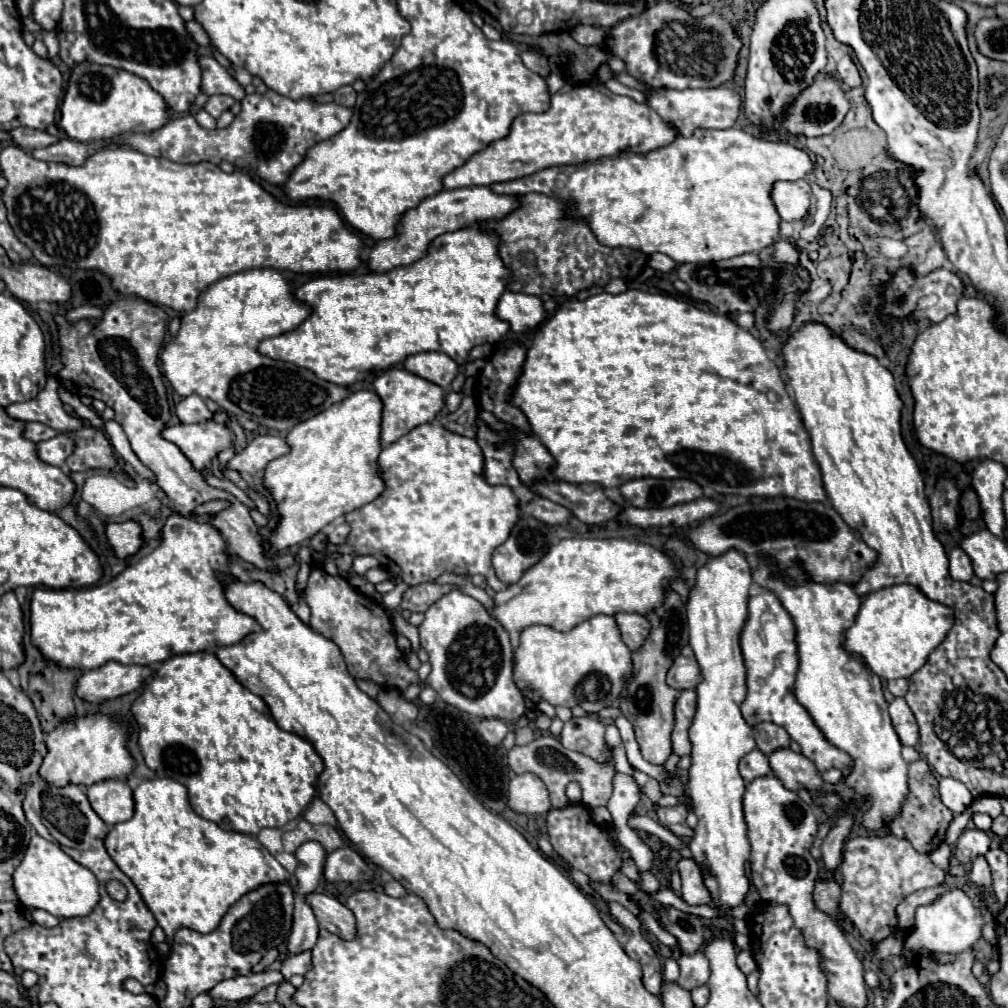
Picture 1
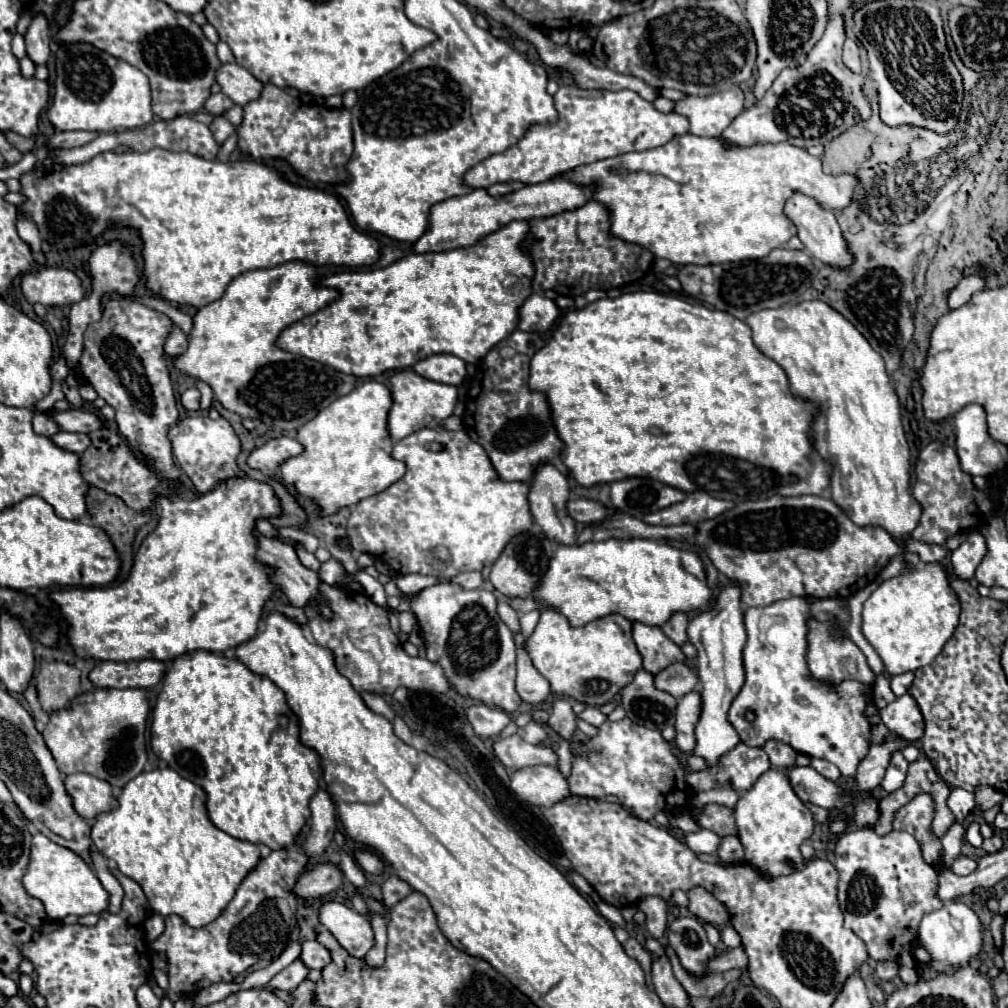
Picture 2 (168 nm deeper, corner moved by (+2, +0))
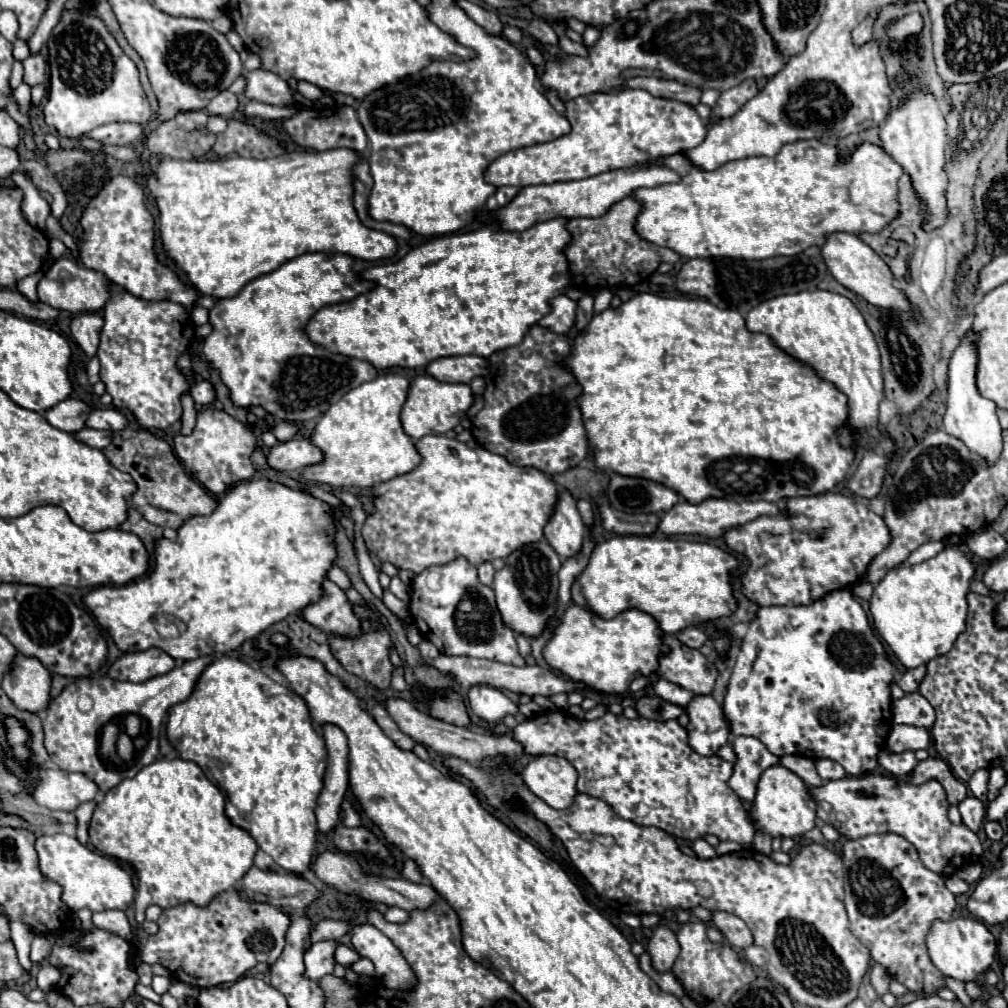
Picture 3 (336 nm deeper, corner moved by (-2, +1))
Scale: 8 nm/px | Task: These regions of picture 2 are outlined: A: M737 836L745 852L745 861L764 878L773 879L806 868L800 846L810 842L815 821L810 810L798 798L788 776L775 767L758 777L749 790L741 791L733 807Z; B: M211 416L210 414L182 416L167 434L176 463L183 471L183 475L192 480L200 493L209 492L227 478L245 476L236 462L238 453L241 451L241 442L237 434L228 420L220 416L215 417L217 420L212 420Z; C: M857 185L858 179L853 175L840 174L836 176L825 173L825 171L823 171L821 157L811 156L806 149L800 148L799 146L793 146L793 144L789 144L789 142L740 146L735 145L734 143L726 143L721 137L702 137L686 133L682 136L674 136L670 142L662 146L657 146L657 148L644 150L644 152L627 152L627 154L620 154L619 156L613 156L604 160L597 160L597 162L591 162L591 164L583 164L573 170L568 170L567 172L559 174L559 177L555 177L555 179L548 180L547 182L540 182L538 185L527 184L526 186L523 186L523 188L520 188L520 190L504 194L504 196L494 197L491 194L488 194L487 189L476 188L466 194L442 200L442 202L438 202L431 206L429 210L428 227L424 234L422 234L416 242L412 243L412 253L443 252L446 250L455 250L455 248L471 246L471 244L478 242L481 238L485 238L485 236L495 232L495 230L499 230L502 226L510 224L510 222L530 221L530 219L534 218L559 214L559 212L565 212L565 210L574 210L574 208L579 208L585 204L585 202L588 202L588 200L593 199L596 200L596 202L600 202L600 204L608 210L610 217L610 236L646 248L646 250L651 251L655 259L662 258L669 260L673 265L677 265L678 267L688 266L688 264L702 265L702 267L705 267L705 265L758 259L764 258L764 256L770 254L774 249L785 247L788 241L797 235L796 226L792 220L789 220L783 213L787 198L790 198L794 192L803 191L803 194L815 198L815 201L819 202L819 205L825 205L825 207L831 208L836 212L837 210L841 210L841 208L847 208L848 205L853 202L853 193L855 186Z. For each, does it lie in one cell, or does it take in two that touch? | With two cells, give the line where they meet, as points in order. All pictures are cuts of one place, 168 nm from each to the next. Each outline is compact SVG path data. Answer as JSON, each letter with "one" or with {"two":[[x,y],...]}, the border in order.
{"A":"one","B":"one","C":{"two":[[559,177],[569,179],[577,185],[590,186],[593,198]]}}

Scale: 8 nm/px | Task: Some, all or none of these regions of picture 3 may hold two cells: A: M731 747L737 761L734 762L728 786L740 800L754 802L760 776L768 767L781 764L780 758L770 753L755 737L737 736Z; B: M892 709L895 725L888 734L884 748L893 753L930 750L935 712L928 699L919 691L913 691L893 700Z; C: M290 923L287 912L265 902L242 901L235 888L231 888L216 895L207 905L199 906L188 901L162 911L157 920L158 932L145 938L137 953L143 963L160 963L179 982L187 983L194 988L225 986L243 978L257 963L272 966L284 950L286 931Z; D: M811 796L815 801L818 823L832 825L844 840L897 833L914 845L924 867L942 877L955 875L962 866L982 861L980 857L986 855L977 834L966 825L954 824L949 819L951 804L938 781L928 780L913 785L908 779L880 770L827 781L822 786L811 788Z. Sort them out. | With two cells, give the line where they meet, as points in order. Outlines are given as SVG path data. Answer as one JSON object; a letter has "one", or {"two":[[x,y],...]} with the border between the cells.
{"A":"one","B":{"two":[[895,724],[913,724],[930,729]]},"C":"one","D":"one"}

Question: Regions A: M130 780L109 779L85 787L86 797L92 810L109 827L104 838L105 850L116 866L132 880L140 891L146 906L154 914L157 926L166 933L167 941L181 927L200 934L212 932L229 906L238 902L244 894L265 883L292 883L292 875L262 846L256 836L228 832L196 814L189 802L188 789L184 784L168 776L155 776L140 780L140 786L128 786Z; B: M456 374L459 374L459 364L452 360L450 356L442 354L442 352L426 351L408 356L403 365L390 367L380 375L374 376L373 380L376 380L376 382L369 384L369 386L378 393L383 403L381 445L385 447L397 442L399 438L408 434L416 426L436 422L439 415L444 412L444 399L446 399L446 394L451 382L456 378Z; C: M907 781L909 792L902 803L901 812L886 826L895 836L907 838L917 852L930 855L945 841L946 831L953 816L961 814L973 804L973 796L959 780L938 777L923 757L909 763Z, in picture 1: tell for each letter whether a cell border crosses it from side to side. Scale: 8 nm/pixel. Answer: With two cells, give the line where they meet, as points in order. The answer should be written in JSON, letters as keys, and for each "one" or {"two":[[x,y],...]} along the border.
{"A":{"two":[[134,786],[131,793],[131,816],[109,827]]},"B":{"two":[[402,366],[425,379],[447,390]]},"C":{"two":[[938,777],[938,792],[941,801],[955,813]]}}

